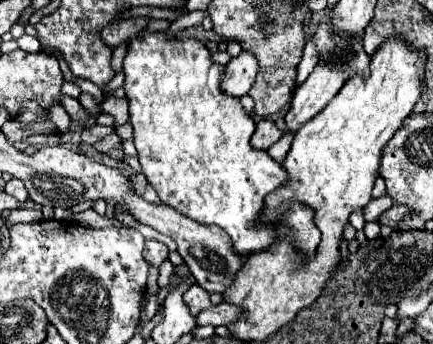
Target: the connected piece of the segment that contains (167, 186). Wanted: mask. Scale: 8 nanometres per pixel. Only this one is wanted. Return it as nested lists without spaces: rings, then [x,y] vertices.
[[[154,32],[154,34],[146,34],[144,38],[134,38],[130,40],[128,44],[128,54],[124,58],[124,74],[126,74],[126,80],[124,80],[124,90],[126,90],[126,98],[130,102],[130,124],[134,126],[134,144],[136,144],[136,150],[138,150],[138,158],[140,158],[140,164],[142,164],[142,174],[148,178],[148,182],[154,186],[154,190],[158,192],[160,200],[172,208],[176,208],[180,214],[186,214],[188,218],[192,218],[194,222],[198,224],[206,224],[206,226],[218,226],[222,228],[234,242],[234,250],[240,254],[240,256],[248,256],[252,252],[260,252],[264,248],[270,248],[274,246],[276,242],[280,240],[288,240],[296,246],[296,252],[302,260],[312,260],[314,258],[314,252],[316,252],[316,246],[320,244],[320,232],[314,224],[314,210],[310,210],[306,204],[300,204],[300,202],[290,202],[288,204],[288,210],[276,220],[276,222],[264,222],[264,224],[258,224],[260,216],[262,216],[262,210],[266,208],[266,194],[270,192],[276,192],[278,188],[286,186],[288,184],[288,172],[282,168],[282,164],[278,164],[274,158],[270,158],[270,154],[266,150],[256,150],[250,146],[250,136],[254,134],[254,120],[250,114],[246,114],[240,106],[240,100],[238,98],[230,98],[226,96],[222,90],[220,90],[220,74],[224,72],[224,66],[218,66],[218,64],[212,64],[210,60],[210,50],[206,46],[202,46],[198,40],[176,40],[176,38],[166,38],[162,32]]]

